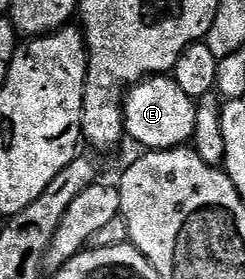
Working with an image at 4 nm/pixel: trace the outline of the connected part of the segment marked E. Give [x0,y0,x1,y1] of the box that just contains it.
[122,76,196,151]

